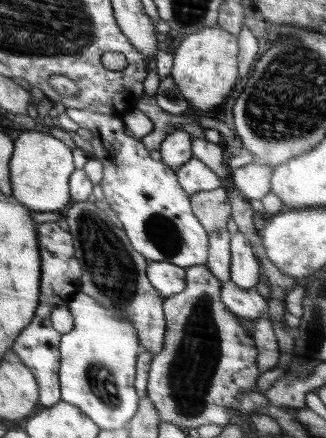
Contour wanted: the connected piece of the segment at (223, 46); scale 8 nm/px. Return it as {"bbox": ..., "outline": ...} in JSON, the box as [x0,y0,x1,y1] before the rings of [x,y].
{"bbox":[169,25,239,113],"outline":[[[215,25],[186,35],[176,48],[169,76],[188,103],[188,112],[204,111],[206,113],[223,103],[224,97],[232,91],[238,79],[236,53],[239,52],[239,45],[236,37],[219,25]]]}

